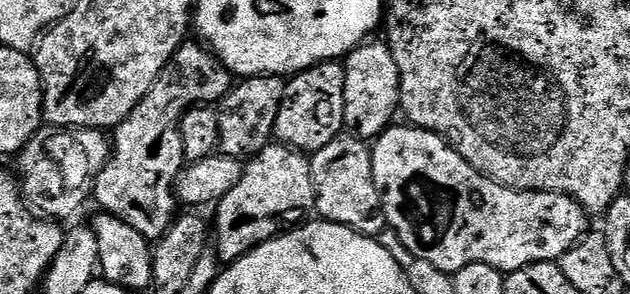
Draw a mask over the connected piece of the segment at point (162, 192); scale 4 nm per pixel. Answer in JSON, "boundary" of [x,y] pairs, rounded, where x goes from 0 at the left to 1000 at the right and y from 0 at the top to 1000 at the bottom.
{"boundary":[[[294,146],[286,156],[286,170],[254,245],[244,296],[238,296],[238,310],[219,350],[219,364],[213,364],[203,401],[184,429],[175,480],[171,551],[165,558],[152,612],[149,684],[159,694],[157,707],[206,759],[206,772],[213,772],[213,786],[219,786],[219,799],[230,806],[237,827],[246,827],[257,799],[263,799],[263,786],[283,735],[279,612],[295,571],[286,442],[289,405],[298,388],[300,371],[308,371],[314,357],[337,357],[354,344],[356,327],[371,289],[370,252],[363,248],[349,197],[322,150],[310,150]]]}

